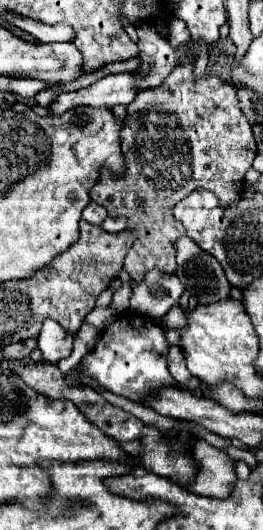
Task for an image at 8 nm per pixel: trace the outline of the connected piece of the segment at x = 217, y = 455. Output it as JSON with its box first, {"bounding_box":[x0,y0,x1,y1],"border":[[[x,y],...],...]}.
{"bounding_box":[187,440,237,498],"border":[[[195,440],[193,456],[201,464],[201,468],[187,490],[199,496],[227,498],[233,490],[233,482],[237,482],[235,462],[227,456],[227,452],[207,444],[205,440]]]}

